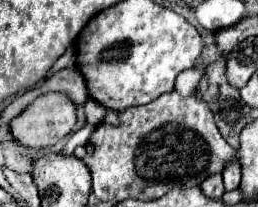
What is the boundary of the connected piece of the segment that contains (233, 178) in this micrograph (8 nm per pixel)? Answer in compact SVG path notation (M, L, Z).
M231 163L231 165L227 165L227 169L223 169L223 183L225 183L225 191L239 189L239 183L241 183L241 165L239 163Z

